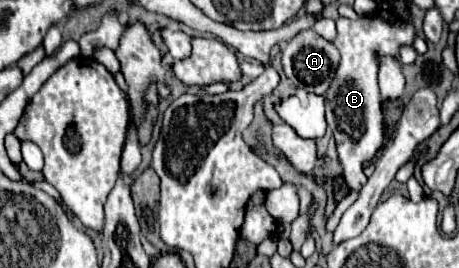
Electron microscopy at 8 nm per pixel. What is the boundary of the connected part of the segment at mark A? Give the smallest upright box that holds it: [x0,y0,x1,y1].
[281,29,339,95]

